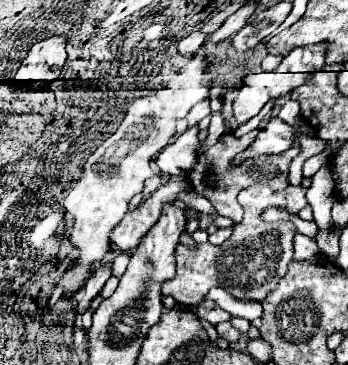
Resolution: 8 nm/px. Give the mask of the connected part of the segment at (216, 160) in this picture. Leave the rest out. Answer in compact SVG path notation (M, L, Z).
M255 129L246 135L236 138L233 133L225 133L211 149L207 149L205 153L199 155L199 163L195 165L195 169L189 173L189 181L191 187L197 191L198 194L203 195L206 199L213 203L213 207L217 209L219 215L229 217L233 223L239 223L243 219L243 209L237 203L237 195L239 191L247 189L253 183L265 183L271 189L285 189L287 183L287 175L289 175L289 163L293 161L293 157L299 155L299 149L287 149L281 155L271 155L265 157L263 161L257 159L249 159L243 165L234 166L231 161L235 156L244 151L253 141L255 137L261 132L261 129Z

